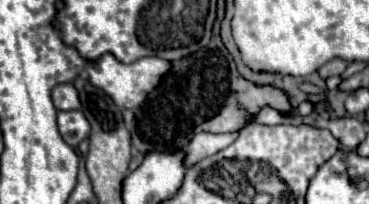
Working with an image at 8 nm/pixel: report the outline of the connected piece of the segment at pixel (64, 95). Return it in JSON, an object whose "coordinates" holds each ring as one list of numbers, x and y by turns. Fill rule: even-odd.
{"coordinates":[[58,84,52,90,52,100,58,110,78,110,80,108,78,92,72,84]]}

